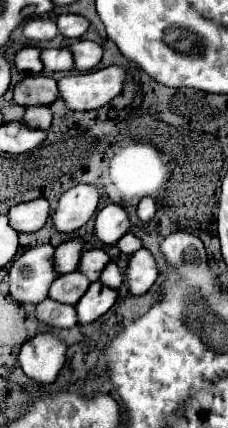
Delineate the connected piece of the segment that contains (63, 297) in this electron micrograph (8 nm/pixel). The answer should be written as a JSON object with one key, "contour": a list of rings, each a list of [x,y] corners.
{"contour":[[[80,271],[60,275],[50,287],[50,299],[58,301],[58,303],[76,305],[80,301],[80,297],[86,293],[88,285],[90,285],[90,281]]]}

